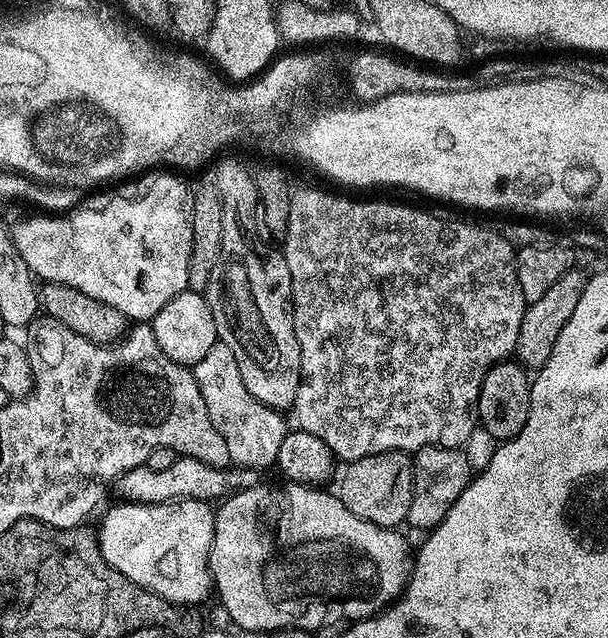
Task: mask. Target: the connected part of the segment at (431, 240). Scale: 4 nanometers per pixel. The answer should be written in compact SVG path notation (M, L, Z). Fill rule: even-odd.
M301 190L291 197L283 253L287 272L291 272L295 340L299 340L301 353L301 383L291 407L291 414L297 417L296 425L311 432L311 436L319 436L334 457L346 463L385 451L402 450L414 454L423 447L434 445L464 447L473 434L473 426L475 428L474 407L484 377L492 366L506 361L517 348L519 328L527 309L523 288L519 288L517 250L489 226L448 222L437 214L428 214L417 206L404 206L401 202L352 202L325 190Z

